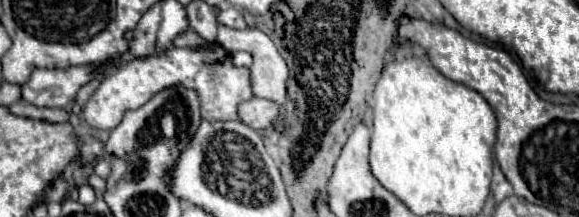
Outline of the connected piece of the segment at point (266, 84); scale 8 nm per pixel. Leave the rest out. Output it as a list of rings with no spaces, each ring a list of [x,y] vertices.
[[[219,25],[219,33],[217,33],[217,43],[223,45],[229,53],[235,51],[247,51],[253,55],[253,65],[251,65],[251,81],[253,81],[253,93],[255,97],[265,97],[277,103],[283,103],[287,97],[287,75],[289,75],[289,67],[285,63],[285,59],[279,55],[277,47],[273,45],[273,41],[259,29],[231,29],[225,25]]]

